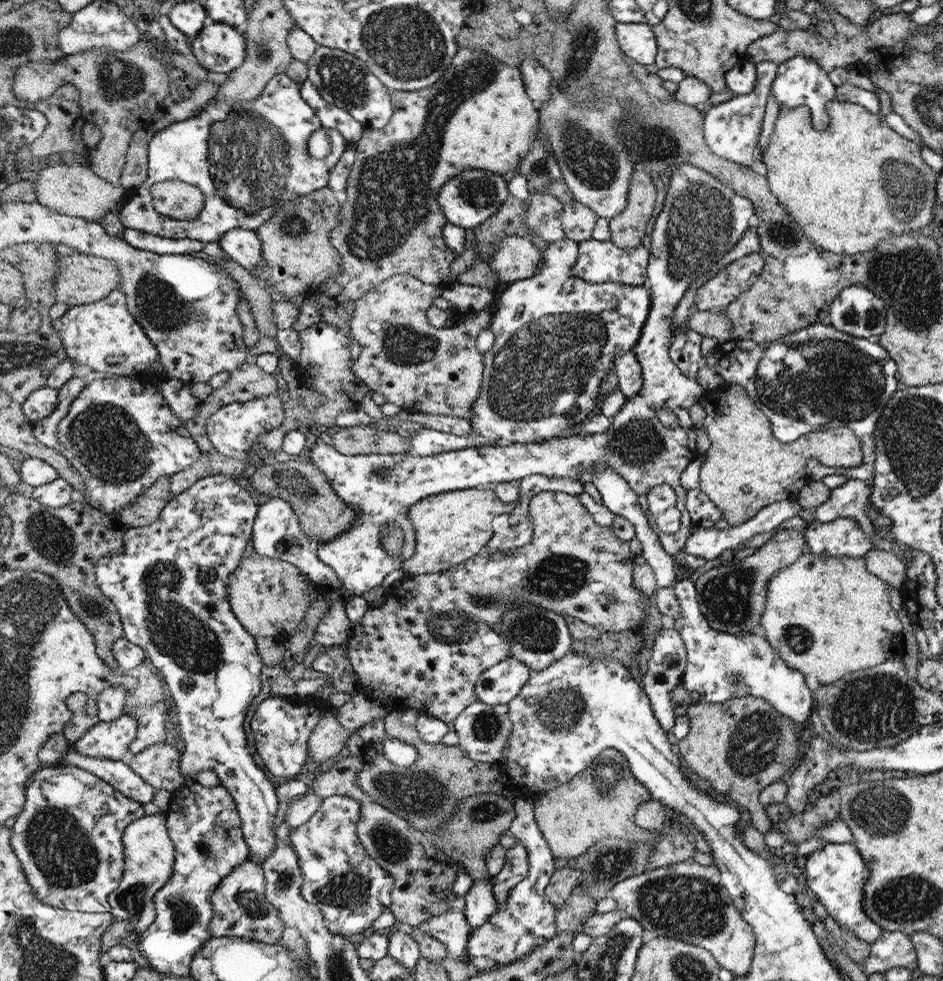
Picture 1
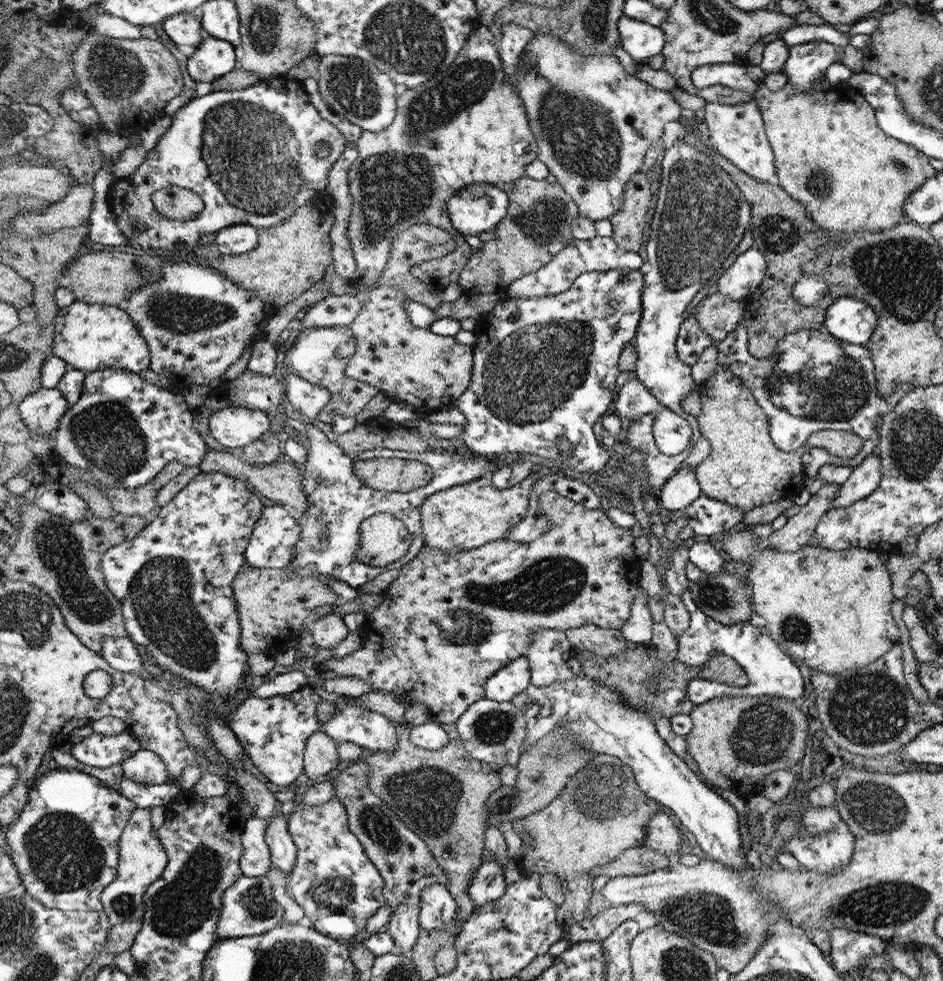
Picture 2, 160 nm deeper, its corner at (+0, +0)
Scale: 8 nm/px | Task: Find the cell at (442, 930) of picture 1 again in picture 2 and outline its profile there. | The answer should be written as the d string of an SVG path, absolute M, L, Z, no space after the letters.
M431 884L419 902L419 923L426 931L447 931L456 918L458 904L449 889L441 884Z

